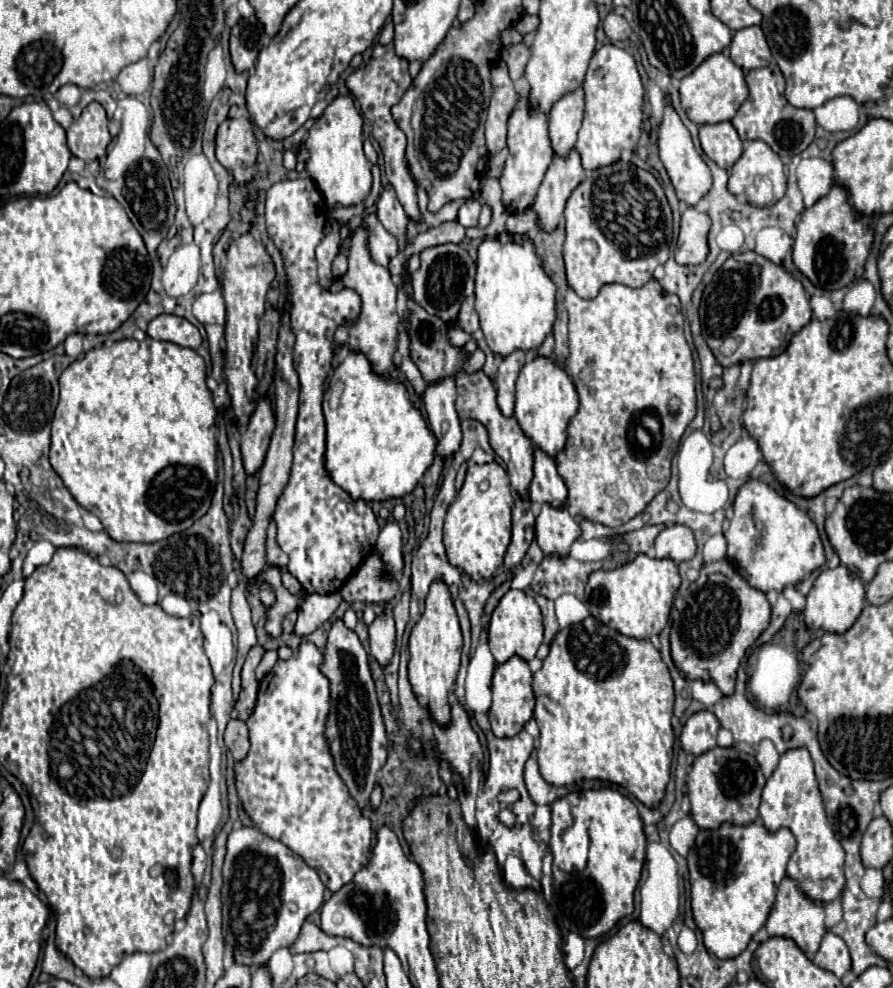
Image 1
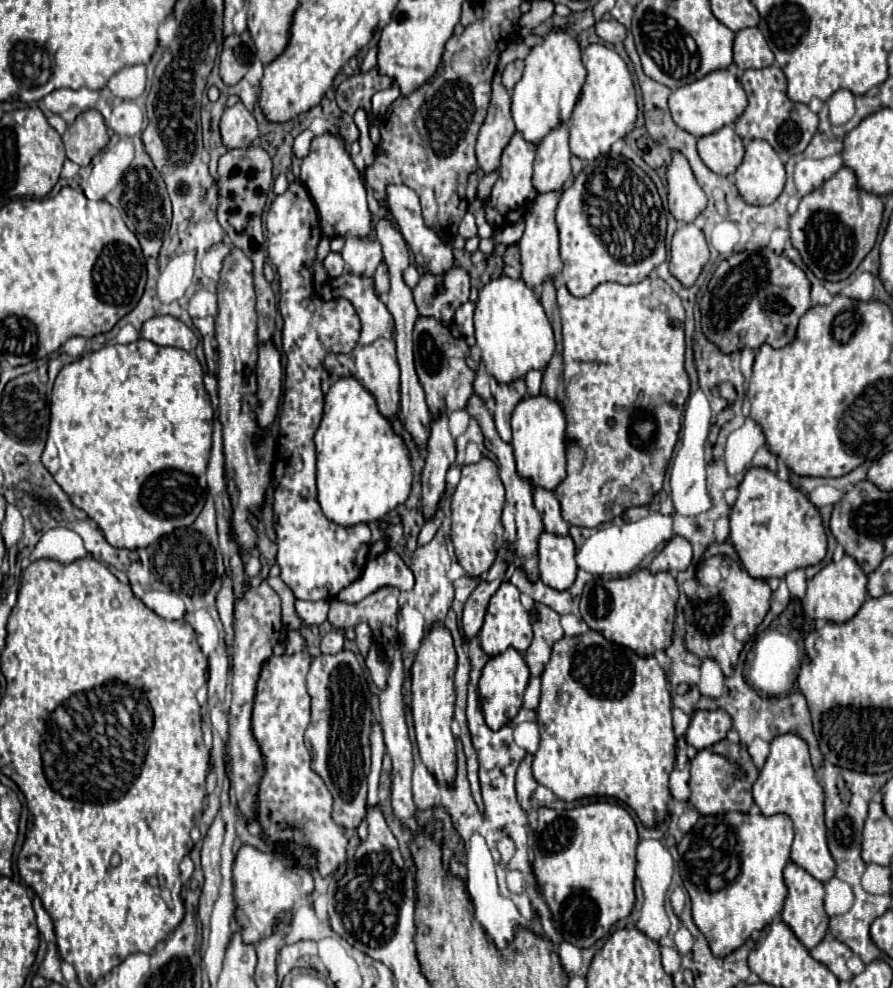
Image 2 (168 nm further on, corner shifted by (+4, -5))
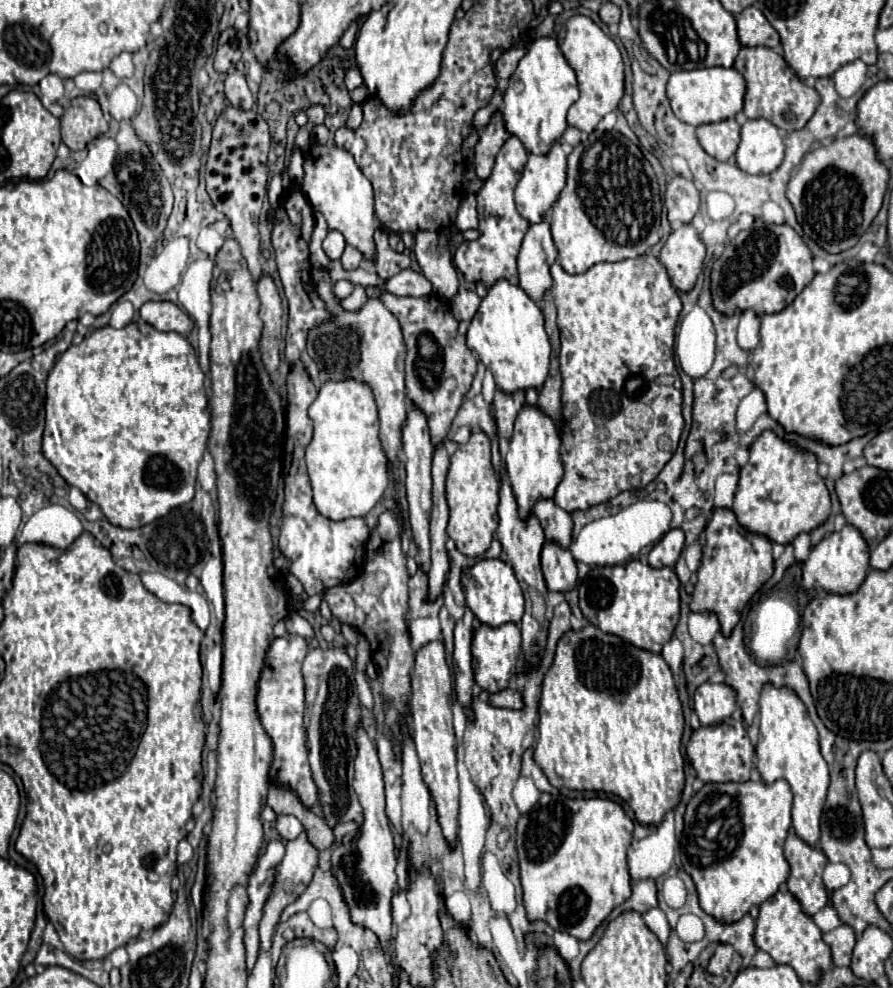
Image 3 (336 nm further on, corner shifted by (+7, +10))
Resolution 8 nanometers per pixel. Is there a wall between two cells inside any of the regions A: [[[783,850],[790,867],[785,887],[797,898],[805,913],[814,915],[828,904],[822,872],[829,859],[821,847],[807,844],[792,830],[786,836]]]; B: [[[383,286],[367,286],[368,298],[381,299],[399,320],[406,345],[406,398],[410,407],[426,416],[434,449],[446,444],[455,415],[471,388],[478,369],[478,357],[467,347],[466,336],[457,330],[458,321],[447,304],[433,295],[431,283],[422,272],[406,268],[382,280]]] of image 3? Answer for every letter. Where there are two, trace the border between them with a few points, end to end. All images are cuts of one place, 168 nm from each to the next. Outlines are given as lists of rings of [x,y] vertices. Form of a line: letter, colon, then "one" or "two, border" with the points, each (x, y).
A: one
B: two, border (432, 293), (417, 296), (398, 296), (384, 292), (380, 298)

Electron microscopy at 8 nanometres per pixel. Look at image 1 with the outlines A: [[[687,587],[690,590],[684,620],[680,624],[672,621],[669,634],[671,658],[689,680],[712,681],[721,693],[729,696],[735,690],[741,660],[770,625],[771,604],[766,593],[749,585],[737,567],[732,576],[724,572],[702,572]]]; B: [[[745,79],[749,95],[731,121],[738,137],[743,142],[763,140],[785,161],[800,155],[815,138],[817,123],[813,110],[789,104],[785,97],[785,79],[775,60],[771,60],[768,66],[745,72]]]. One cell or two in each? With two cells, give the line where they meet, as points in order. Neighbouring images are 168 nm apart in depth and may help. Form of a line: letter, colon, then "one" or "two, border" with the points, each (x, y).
A: one
B: one

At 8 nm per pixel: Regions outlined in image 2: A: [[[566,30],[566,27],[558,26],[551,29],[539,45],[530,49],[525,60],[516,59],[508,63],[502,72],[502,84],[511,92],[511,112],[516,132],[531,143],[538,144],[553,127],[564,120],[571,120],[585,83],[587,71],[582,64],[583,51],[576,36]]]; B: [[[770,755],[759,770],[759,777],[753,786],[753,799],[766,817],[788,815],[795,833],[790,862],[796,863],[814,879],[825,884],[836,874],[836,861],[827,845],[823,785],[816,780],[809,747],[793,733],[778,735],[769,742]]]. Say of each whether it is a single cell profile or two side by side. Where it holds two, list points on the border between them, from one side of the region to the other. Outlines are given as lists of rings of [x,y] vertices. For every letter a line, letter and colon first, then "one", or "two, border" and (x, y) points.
A: two, border (525, 60), (521, 77), (515, 83), (511, 92)
B: one

